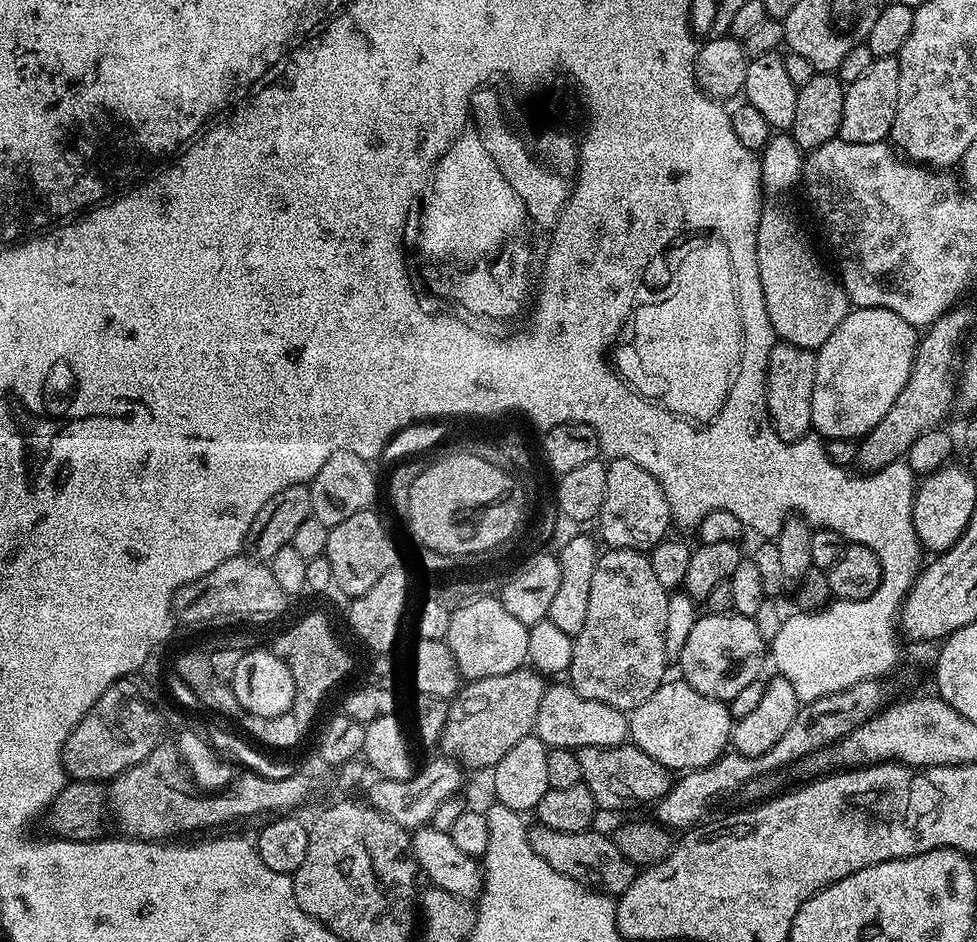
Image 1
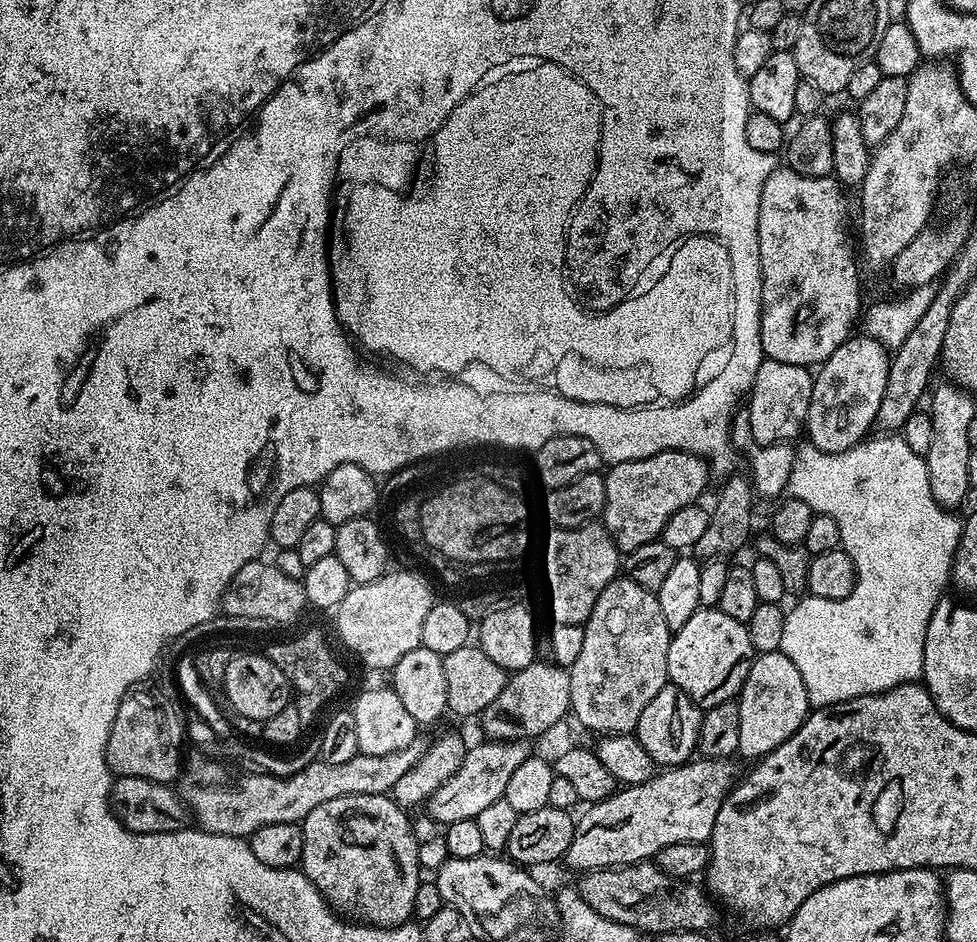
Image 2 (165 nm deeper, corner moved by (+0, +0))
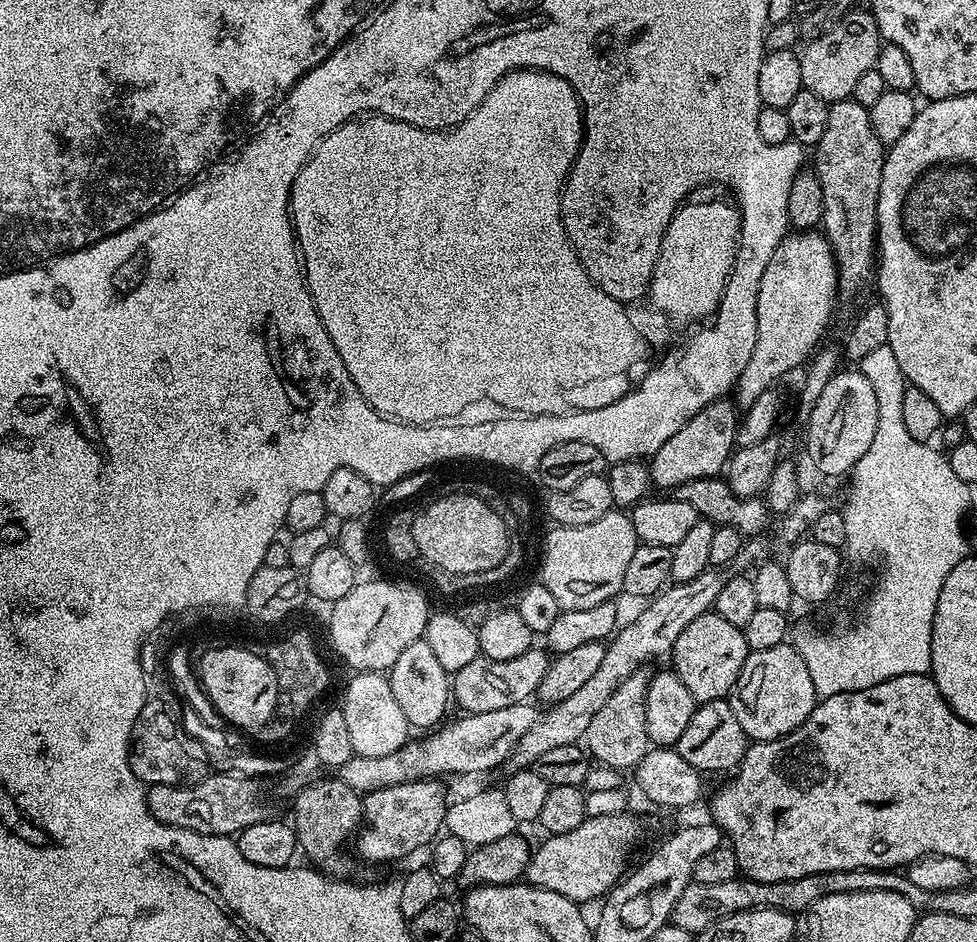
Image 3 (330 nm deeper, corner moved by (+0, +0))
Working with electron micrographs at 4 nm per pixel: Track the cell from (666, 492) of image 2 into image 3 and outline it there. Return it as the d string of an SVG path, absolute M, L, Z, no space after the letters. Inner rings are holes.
M721 398L707 404L674 438L662 442L662 446L650 457L650 480L653 485L660 488L674 490L683 484L695 480L710 480L719 477L724 470L724 464L728 461L736 448L736 426L738 412L733 401Z

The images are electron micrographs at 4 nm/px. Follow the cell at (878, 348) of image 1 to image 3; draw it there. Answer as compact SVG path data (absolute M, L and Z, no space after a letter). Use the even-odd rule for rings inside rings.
M859 370L844 371L837 371L836 376L826 382L826 390L822 390L818 406L814 406L814 414L810 414L806 425L808 456L824 476L851 473L858 458L870 450L874 430L878 430L878 398L874 394L874 386L866 382Z

